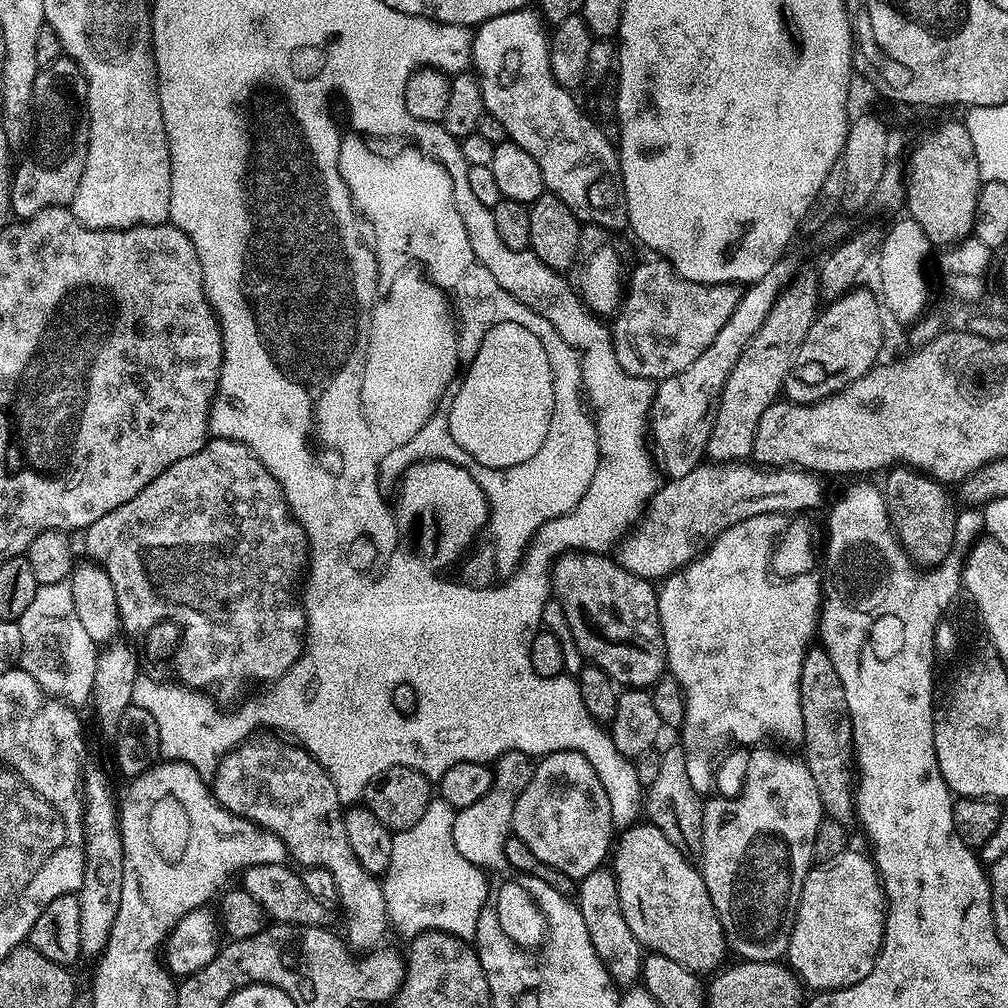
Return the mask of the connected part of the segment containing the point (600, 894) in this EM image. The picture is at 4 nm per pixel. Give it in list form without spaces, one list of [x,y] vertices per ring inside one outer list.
[[[601,866],[583,876],[575,889],[574,903],[582,914],[582,922],[586,922],[586,934],[590,934],[590,942],[594,942],[594,950],[612,981],[621,990],[632,988],[640,980],[645,953],[640,940],[634,938],[634,930],[626,923],[626,914],[622,914],[618,882],[611,867]]]

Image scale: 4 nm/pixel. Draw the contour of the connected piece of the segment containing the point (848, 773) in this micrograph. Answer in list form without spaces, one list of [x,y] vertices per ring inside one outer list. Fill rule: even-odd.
[[[809,646],[802,658],[802,674],[800,675],[800,705],[804,719],[804,739],[802,741],[802,759],[804,765],[814,777],[814,786],[818,786],[820,801],[825,813],[832,818],[848,818],[854,812],[854,757],[852,754],[852,723],[850,710],[846,706],[846,690],[842,690],[842,678],[838,670],[834,670],[834,662],[830,662],[830,654],[826,654],[823,646]]]

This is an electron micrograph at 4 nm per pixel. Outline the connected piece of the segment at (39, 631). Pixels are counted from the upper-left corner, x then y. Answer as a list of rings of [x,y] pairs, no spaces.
[[[68,580],[39,585],[18,623],[22,630],[20,668],[38,682],[42,691],[57,700],[69,706],[87,705],[92,699],[98,645],[88,637],[78,619]]]

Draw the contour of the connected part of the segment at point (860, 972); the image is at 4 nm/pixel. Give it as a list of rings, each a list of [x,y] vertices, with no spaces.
[[[855,850],[838,854],[838,858],[813,863],[808,869],[796,911],[796,921],[790,934],[786,963],[805,989],[831,992],[833,988],[856,986],[874,970],[874,962],[884,941],[884,886],[875,863]]]

